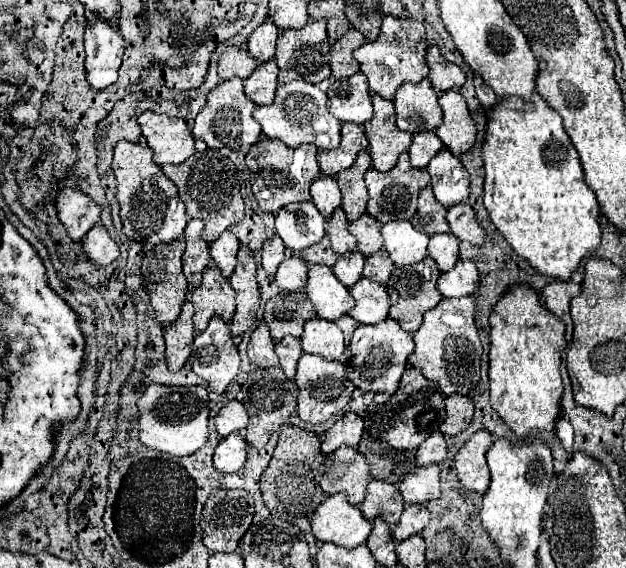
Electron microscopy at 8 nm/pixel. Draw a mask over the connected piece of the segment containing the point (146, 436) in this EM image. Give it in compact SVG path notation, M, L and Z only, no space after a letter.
M150 384L138 400L138 440L172 456L190 456L208 440L208 390L202 386Z

